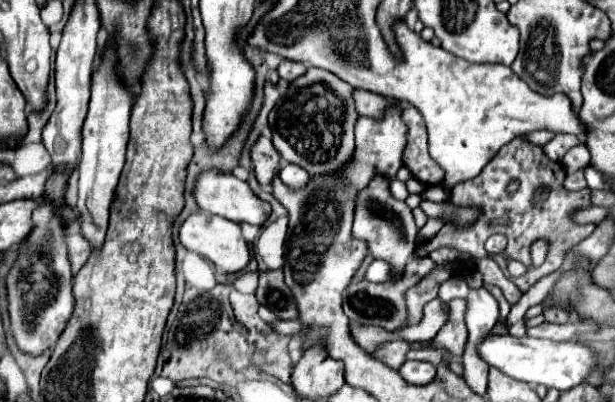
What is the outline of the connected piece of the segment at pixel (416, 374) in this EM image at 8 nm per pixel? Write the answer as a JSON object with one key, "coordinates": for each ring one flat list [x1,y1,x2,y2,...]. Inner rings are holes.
{"coordinates":[[406,361,400,367,400,375,412,385,426,385,436,377,436,367,426,361]]}

